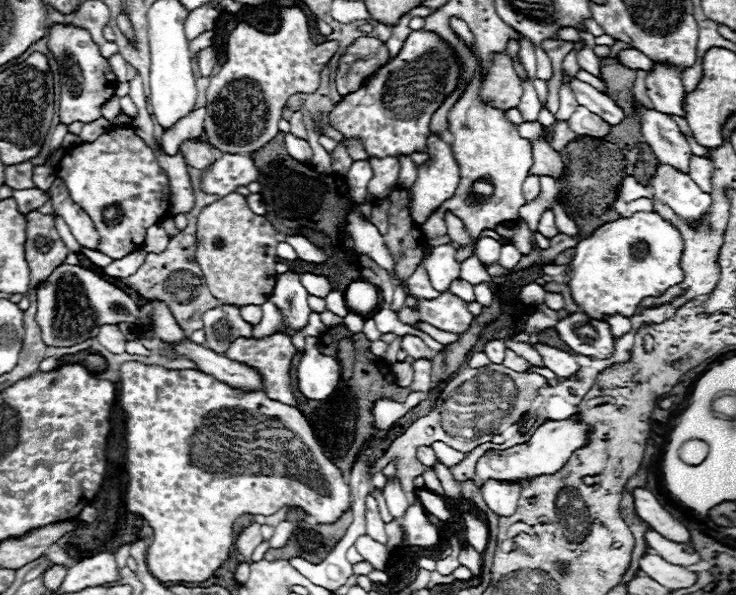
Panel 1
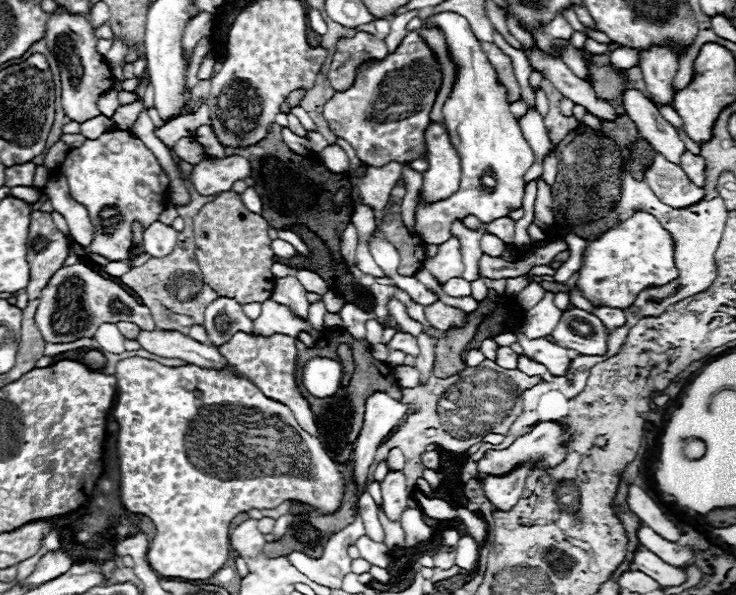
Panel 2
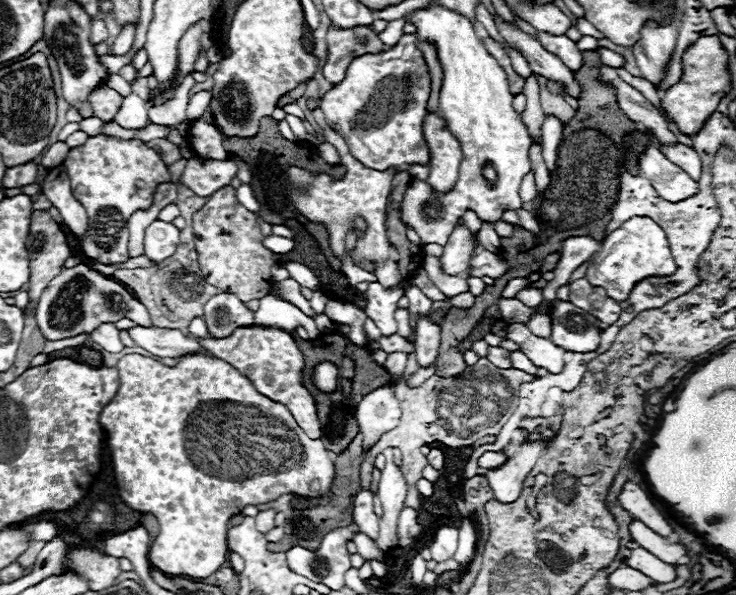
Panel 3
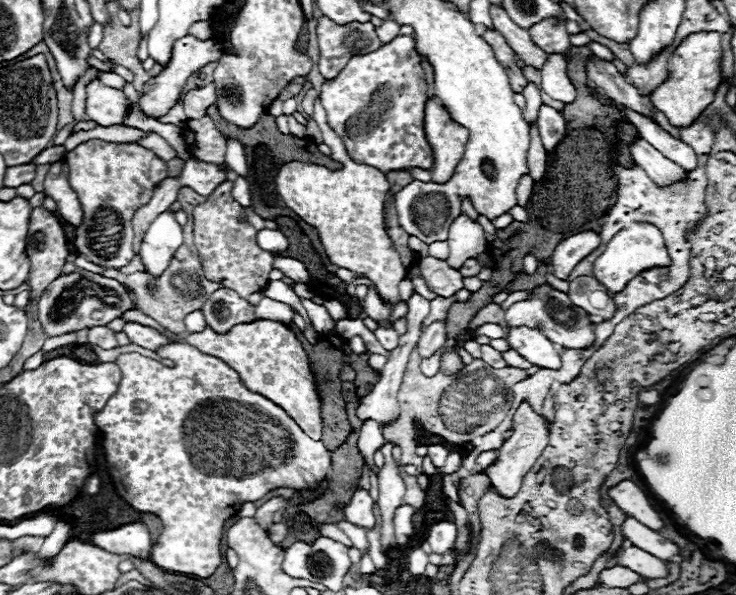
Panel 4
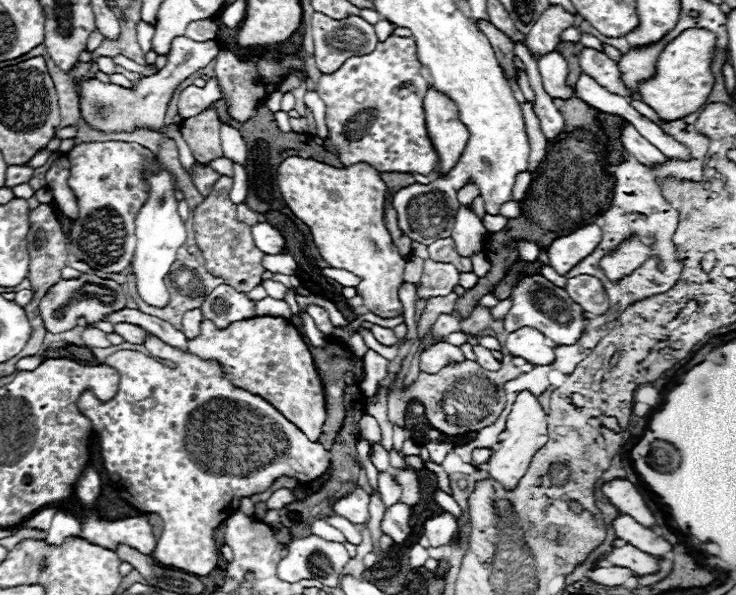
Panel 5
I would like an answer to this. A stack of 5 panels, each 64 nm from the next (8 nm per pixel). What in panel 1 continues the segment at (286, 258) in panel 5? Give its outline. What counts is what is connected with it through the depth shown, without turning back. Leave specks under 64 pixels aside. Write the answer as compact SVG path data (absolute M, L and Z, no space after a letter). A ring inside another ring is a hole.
M300 274L300 280L304 284L304 288L318 298L326 298L332 292L332 284L326 276L316 276L316 274Z

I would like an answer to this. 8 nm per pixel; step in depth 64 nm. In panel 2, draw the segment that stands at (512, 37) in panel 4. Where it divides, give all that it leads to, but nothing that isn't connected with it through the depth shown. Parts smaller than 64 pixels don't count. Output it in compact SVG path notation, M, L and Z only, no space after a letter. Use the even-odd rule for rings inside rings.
M534 48L528 54L530 64L536 70L542 70L546 74L546 78L566 96L570 98L574 104L582 104L584 108L588 108L592 114L604 118L604 120L616 120L616 110L610 106L610 102L596 98L594 88L586 82L580 80L572 74L572 70L562 62L562 60L554 60L548 54L544 54L542 50Z

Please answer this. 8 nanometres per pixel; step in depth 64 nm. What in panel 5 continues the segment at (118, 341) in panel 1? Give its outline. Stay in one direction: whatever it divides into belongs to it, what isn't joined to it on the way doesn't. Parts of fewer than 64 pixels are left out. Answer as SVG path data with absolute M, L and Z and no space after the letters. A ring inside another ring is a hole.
M94 326L86 328L86 332L82 334L82 344L88 346L88 348L108 348L110 346L110 342L106 338L106 332L102 332Z

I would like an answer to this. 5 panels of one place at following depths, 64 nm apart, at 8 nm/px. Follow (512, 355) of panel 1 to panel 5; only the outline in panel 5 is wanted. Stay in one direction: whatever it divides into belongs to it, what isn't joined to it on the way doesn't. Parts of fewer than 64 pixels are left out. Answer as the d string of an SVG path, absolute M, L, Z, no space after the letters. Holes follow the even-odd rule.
M474 346L474 354L476 354L476 362L478 362L484 370L494 370L494 372L500 370L502 362L492 356L492 350L488 350L488 348L484 348L484 346Z

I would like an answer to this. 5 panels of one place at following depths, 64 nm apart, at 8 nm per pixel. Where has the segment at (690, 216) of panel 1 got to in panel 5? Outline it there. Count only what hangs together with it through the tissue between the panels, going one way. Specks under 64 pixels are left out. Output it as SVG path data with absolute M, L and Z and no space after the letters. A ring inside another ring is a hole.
M626 124L622 130L622 144L640 164L648 168L666 162L666 156L658 148L654 148L644 136L640 136L630 124Z

